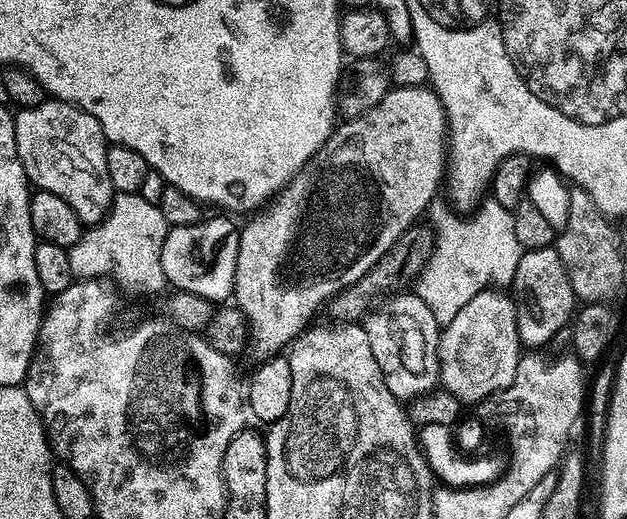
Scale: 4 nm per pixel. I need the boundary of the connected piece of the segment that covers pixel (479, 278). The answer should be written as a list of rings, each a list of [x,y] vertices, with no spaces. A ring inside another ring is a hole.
[[[484,198],[479,206],[466,217],[459,213],[454,214],[439,215],[436,217],[435,223],[433,222],[435,248],[425,269],[421,269],[418,279],[413,284],[414,294],[419,295],[421,301],[425,301],[425,305],[429,305],[429,309],[433,309],[433,317],[437,317],[440,325],[446,325],[449,321],[453,321],[453,317],[457,317],[457,313],[461,313],[461,308],[469,305],[469,301],[473,301],[473,297],[477,297],[477,293],[494,287],[504,288],[505,283],[507,285],[514,284],[515,270],[525,250],[517,241],[513,212],[497,205],[495,199]]]

